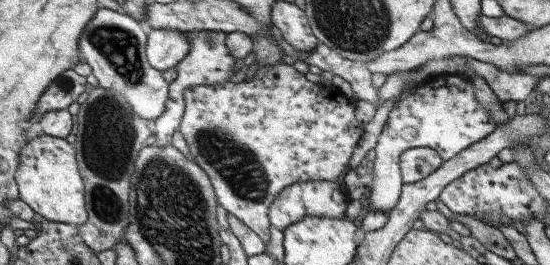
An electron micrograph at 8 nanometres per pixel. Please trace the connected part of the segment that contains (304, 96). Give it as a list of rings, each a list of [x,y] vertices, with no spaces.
[[[283,63],[277,66],[271,66],[271,68],[262,68],[256,72],[254,78],[249,81],[243,81],[242,79],[233,80],[223,85],[200,85],[187,89],[186,92],[187,110],[184,117],[184,123],[180,132],[184,135],[192,155],[195,160],[210,174],[212,181],[214,182],[220,204],[228,211],[233,212],[235,216],[239,216],[241,220],[244,220],[248,226],[256,230],[263,238],[263,243],[267,245],[267,241],[270,237],[270,218],[268,215],[269,207],[275,200],[275,197],[290,184],[296,182],[307,181],[337,181],[339,176],[347,170],[347,164],[349,164],[349,158],[351,156],[351,150],[357,148],[361,142],[362,137],[359,134],[363,134],[363,128],[361,122],[355,120],[355,114],[353,114],[353,104],[349,98],[345,98],[341,92],[339,92],[339,100],[337,100],[337,88],[333,88],[333,85],[320,85],[309,82],[305,76],[293,66],[288,66]]]

